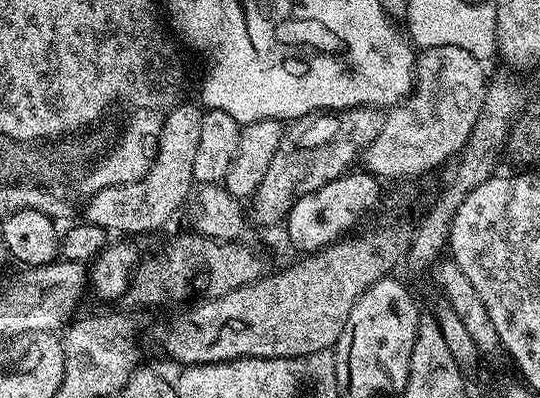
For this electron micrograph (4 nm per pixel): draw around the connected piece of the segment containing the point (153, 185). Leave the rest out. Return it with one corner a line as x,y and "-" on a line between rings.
183,100
168,112
164,128
156,139
156,153
153,155
150,171
143,178
123,186
109,186
96,192
84,203
85,221
99,226
118,236
138,236
158,230
174,213
183,209
192,187
195,185
192,160
196,160
196,147
200,140
200,124
204,113
201,105
193,106

